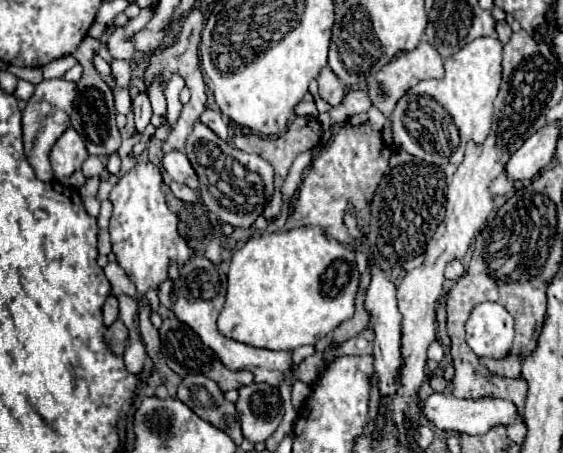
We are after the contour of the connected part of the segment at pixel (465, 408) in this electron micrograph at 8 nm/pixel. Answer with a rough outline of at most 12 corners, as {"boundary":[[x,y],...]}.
{"boundary":[[431,394],[423,414],[445,432],[485,434],[523,420],[505,398]]}

